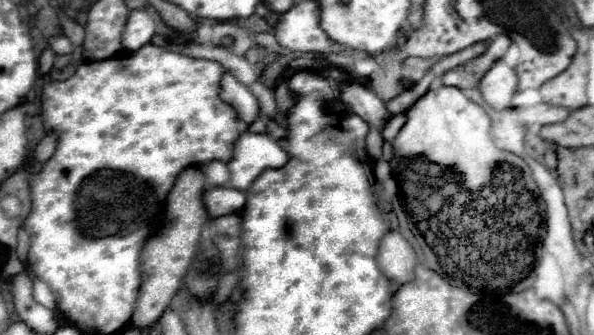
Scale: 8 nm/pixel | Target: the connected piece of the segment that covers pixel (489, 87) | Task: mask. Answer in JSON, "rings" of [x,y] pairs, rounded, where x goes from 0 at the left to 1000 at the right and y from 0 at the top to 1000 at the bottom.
{"rings":[[[837,182],[820,212],[820,224],[810,236],[806,272],[816,307],[827,313],[833,331],[857,325],[857,307],[864,284],[870,278],[870,224],[847,182]]]}

